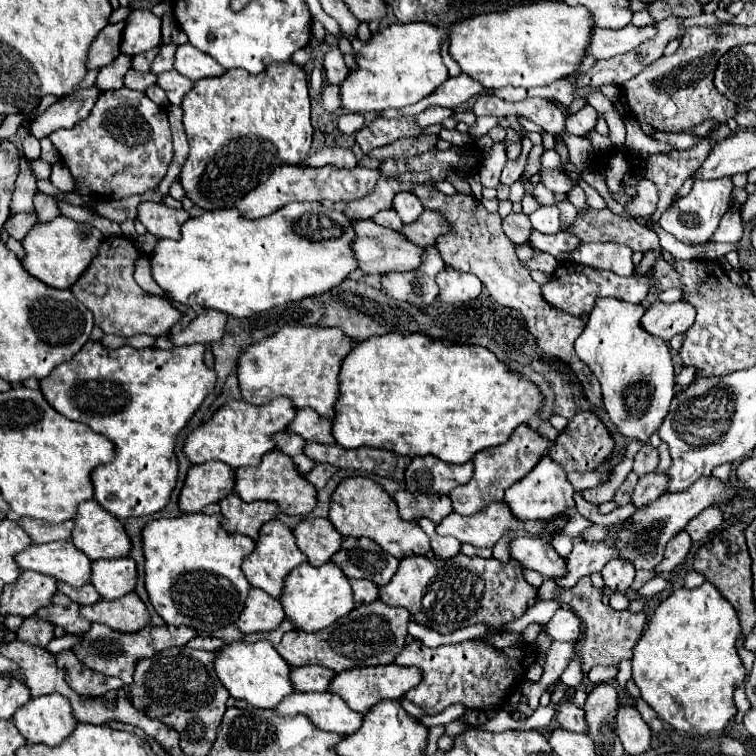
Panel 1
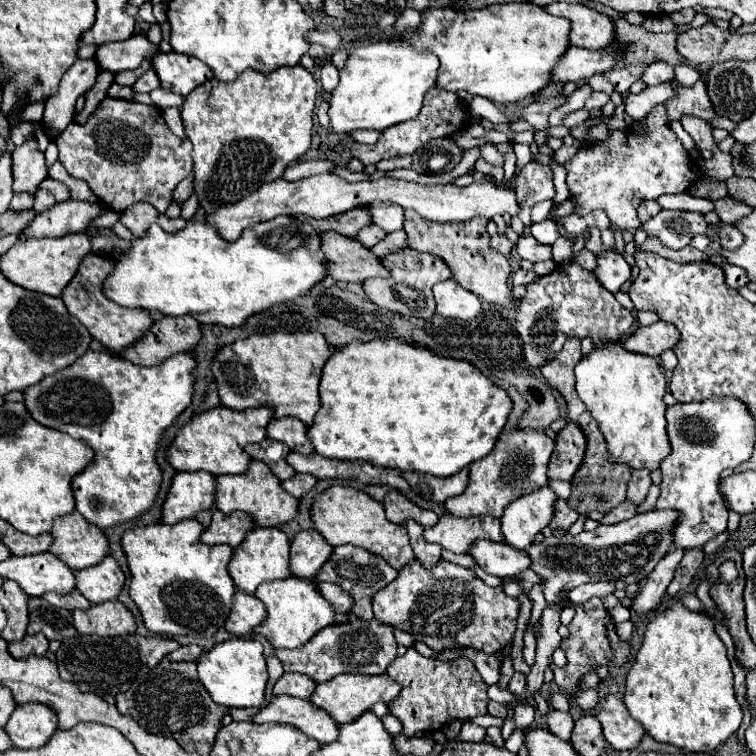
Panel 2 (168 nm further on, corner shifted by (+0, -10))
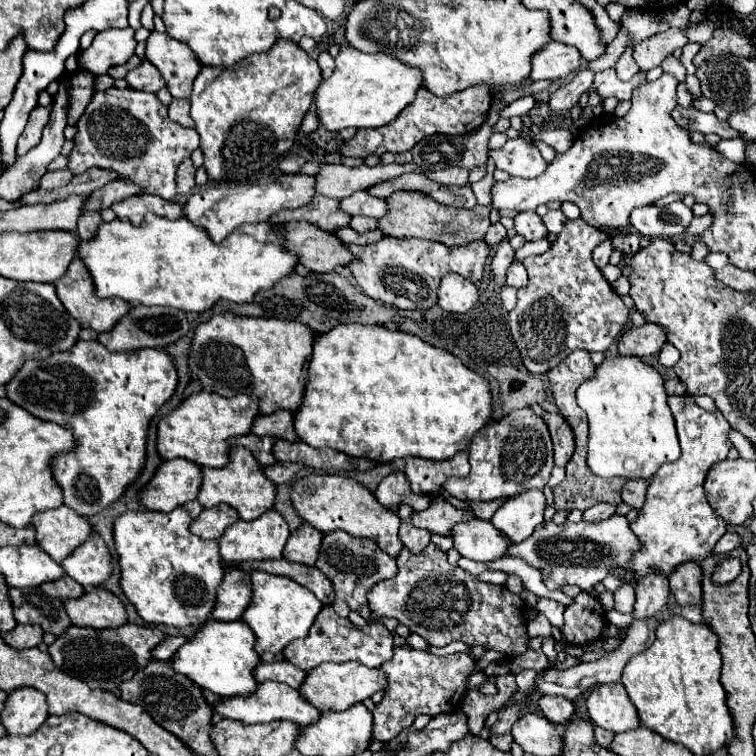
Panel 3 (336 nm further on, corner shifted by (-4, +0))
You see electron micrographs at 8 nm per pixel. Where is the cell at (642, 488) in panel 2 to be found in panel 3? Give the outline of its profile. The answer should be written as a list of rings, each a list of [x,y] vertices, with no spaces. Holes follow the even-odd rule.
[[[627,482],[621,490],[623,502],[635,510],[641,510],[643,502],[645,502],[645,492],[647,492],[647,484],[649,482]]]

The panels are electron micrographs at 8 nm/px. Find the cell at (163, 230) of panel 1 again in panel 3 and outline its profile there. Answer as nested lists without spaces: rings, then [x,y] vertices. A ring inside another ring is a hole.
[[[139,194],[139,196],[129,196],[125,200],[119,200],[111,206],[111,210],[117,214],[121,220],[129,220],[131,224],[139,224],[147,212],[159,212],[155,206],[163,206],[165,202],[157,196],[151,194]]]

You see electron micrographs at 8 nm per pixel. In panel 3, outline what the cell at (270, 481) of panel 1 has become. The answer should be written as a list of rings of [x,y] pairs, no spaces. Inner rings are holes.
[[[233,446],[229,450],[229,462],[227,466],[215,470],[215,468],[201,468],[203,472],[203,482],[199,488],[199,504],[203,508],[213,508],[217,504],[229,504],[231,508],[237,510],[241,520],[255,520],[263,512],[273,508],[275,502],[275,484],[265,478],[263,468],[255,462],[253,454],[247,448]]]

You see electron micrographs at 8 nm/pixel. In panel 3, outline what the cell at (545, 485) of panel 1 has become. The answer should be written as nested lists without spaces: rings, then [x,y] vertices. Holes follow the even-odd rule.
[[[527,490],[511,496],[491,518],[495,528],[509,538],[511,544],[527,540],[533,530],[543,524],[545,496],[541,490]]]

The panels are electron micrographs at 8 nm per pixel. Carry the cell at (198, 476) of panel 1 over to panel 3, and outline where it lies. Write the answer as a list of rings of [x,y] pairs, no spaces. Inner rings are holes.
[[[165,460],[153,478],[139,492],[141,506],[159,512],[171,512],[189,500],[195,500],[201,486],[201,468],[187,460]]]

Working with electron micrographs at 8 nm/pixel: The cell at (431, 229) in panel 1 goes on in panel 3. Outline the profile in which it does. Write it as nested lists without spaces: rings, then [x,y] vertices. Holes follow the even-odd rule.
[[[349,226],[337,228],[337,230],[333,230],[333,234],[345,244],[371,244],[371,242],[377,242],[379,238],[383,238],[383,232],[379,232],[379,230],[373,230],[373,232],[367,232],[367,234],[359,234],[359,232],[351,230]]]

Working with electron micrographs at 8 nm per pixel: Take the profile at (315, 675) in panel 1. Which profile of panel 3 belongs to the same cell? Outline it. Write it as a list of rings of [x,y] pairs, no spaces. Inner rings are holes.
[[[281,660],[281,662],[273,662],[273,664],[259,664],[255,666],[253,670],[253,678],[257,682],[265,682],[265,680],[275,680],[275,682],[283,682],[291,688],[297,688],[303,678],[305,678],[305,672],[299,670],[297,666],[289,666],[289,662]]]

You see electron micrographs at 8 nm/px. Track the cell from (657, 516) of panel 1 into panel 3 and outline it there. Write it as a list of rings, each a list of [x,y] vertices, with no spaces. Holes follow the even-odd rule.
[[[611,516],[597,524],[587,522],[565,522],[557,526],[555,522],[543,522],[531,538],[521,542],[519,546],[509,546],[507,556],[517,556],[527,564],[535,566],[541,572],[549,574],[545,586],[549,590],[559,590],[565,584],[577,584],[581,590],[591,592],[595,584],[599,584],[609,572],[617,566],[627,570],[627,558],[631,558],[631,546],[639,546],[635,542],[635,534],[629,532],[629,522],[625,516]]]

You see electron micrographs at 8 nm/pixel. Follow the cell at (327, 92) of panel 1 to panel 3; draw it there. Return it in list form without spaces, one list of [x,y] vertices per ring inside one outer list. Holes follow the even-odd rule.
[[[311,106],[309,112],[307,112],[305,118],[303,118],[301,130],[303,130],[305,134],[309,134],[309,132],[315,132],[317,128],[319,128],[319,120],[317,120],[317,114],[315,114],[315,106]]]

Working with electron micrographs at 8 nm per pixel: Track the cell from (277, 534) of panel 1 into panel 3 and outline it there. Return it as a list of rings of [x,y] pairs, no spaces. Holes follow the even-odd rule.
[[[267,510],[257,520],[245,522],[237,520],[235,524],[227,526],[223,536],[219,538],[221,558],[225,562],[247,562],[247,560],[271,560],[283,556],[283,546],[289,538],[289,528],[285,518],[277,510]]]

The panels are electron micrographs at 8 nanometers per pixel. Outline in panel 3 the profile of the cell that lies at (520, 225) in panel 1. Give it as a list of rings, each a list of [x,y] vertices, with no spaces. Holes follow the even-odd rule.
[[[497,222],[497,224],[493,224],[493,226],[487,230],[487,234],[485,234],[485,242],[491,244],[491,246],[495,246],[495,244],[499,244],[499,242],[505,238],[505,234],[507,234],[505,226],[503,226],[501,222]]]

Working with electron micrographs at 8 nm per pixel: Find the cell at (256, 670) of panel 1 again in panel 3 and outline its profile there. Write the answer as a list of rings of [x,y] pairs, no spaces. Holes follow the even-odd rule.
[[[209,618],[207,624],[203,624],[197,630],[197,634],[183,644],[183,650],[175,652],[173,668],[175,672],[187,676],[201,688],[207,688],[221,698],[251,694],[257,686],[253,678],[253,668],[259,664],[259,654],[255,652],[253,644],[255,634],[245,622],[241,620],[221,622]]]

